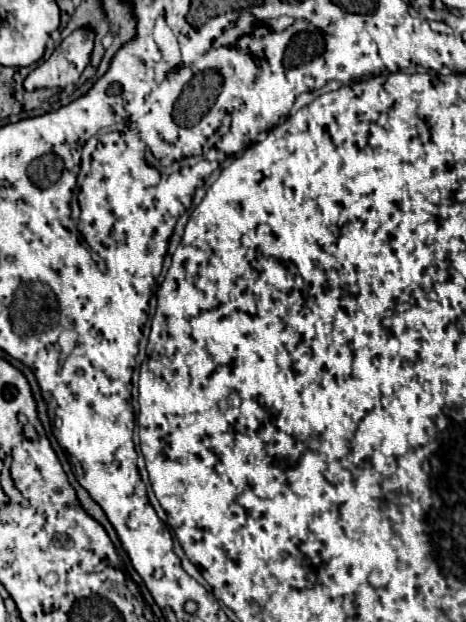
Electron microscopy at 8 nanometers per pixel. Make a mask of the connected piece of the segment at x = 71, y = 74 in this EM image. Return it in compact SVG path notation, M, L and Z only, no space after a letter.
M89 28L73 30L51 54L49 60L39 64L25 80L27 90L57 88L75 84L89 64L95 44L95 34Z

